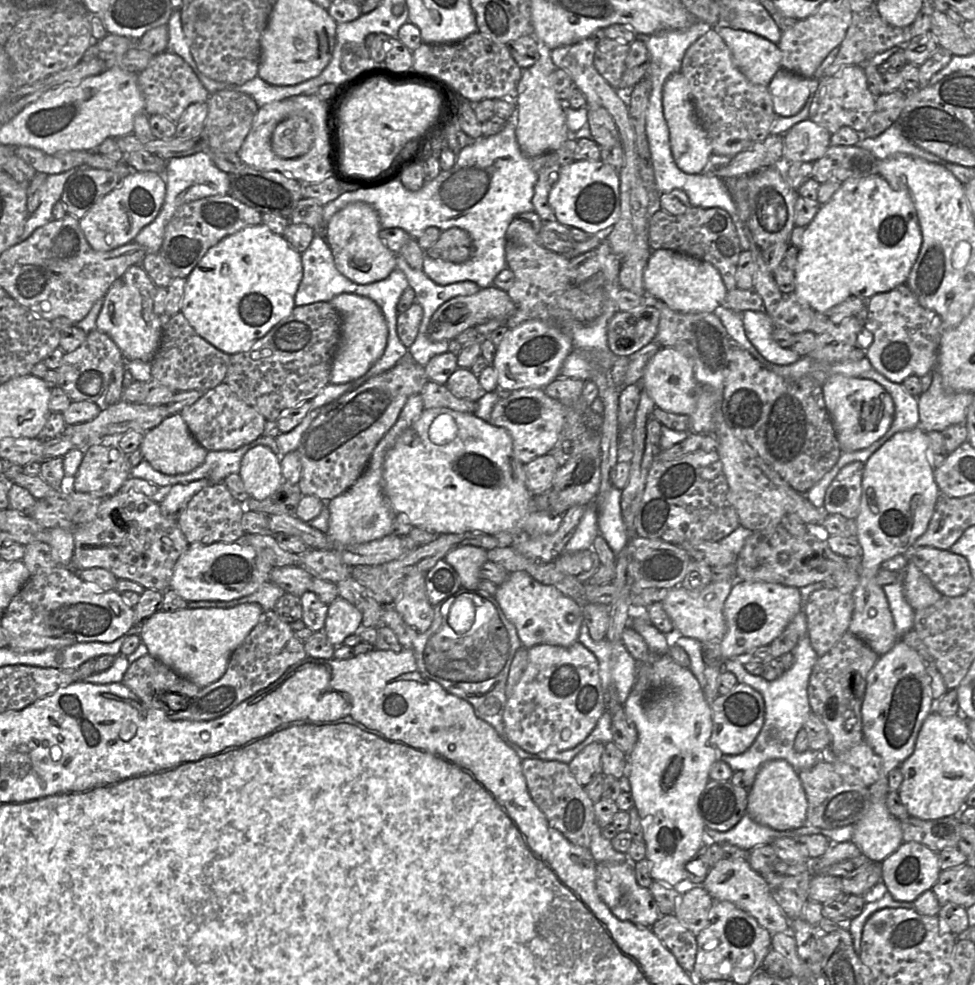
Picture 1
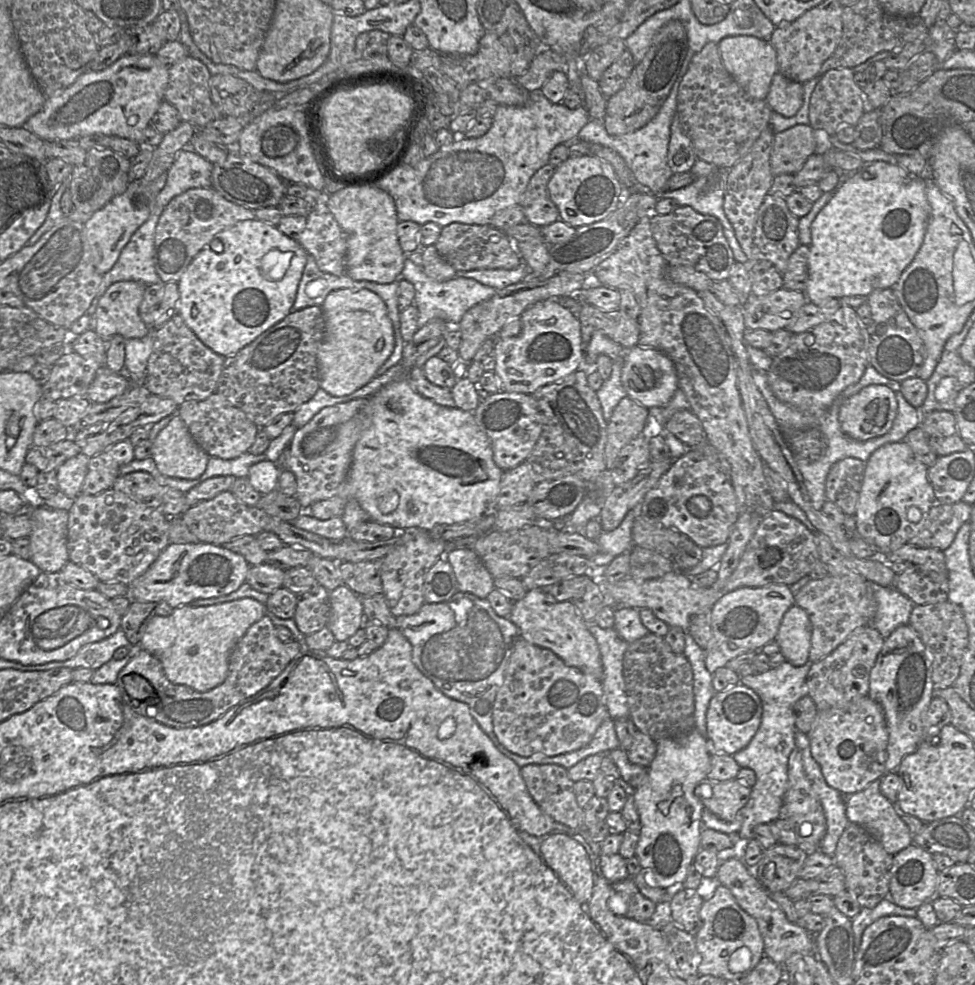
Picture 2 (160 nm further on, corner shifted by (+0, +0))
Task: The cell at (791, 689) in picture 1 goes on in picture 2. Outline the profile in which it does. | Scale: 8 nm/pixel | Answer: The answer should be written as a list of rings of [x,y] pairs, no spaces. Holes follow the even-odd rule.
[[[809,659],[802,666],[793,666],[785,661],[767,672],[741,677],[741,683],[754,690],[762,702],[760,726],[746,747],[735,753],[734,760],[741,768],[750,768],[756,774],[756,783],[751,787],[747,804],[738,812],[742,814],[739,836],[753,838],[753,828],[762,823],[770,824],[780,816],[783,796],[788,784],[788,760],[795,746],[794,704],[808,695],[807,674],[813,662]]]

